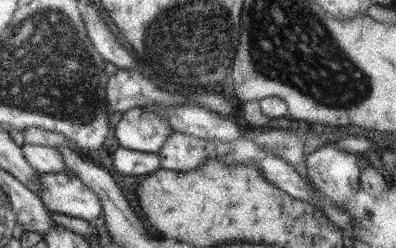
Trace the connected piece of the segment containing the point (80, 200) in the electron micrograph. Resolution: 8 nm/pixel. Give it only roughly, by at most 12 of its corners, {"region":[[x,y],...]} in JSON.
{"region":[[38,173],[50,212],[93,222],[96,193],[69,173]]}

